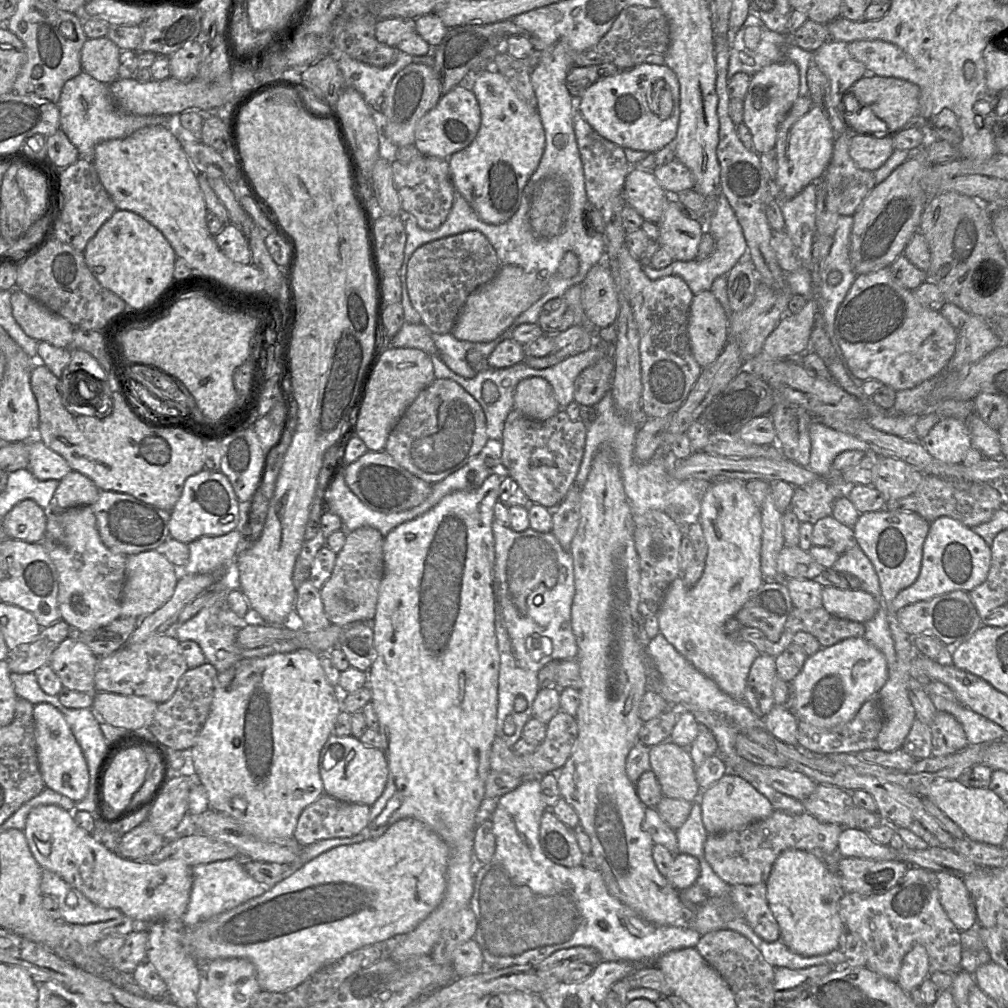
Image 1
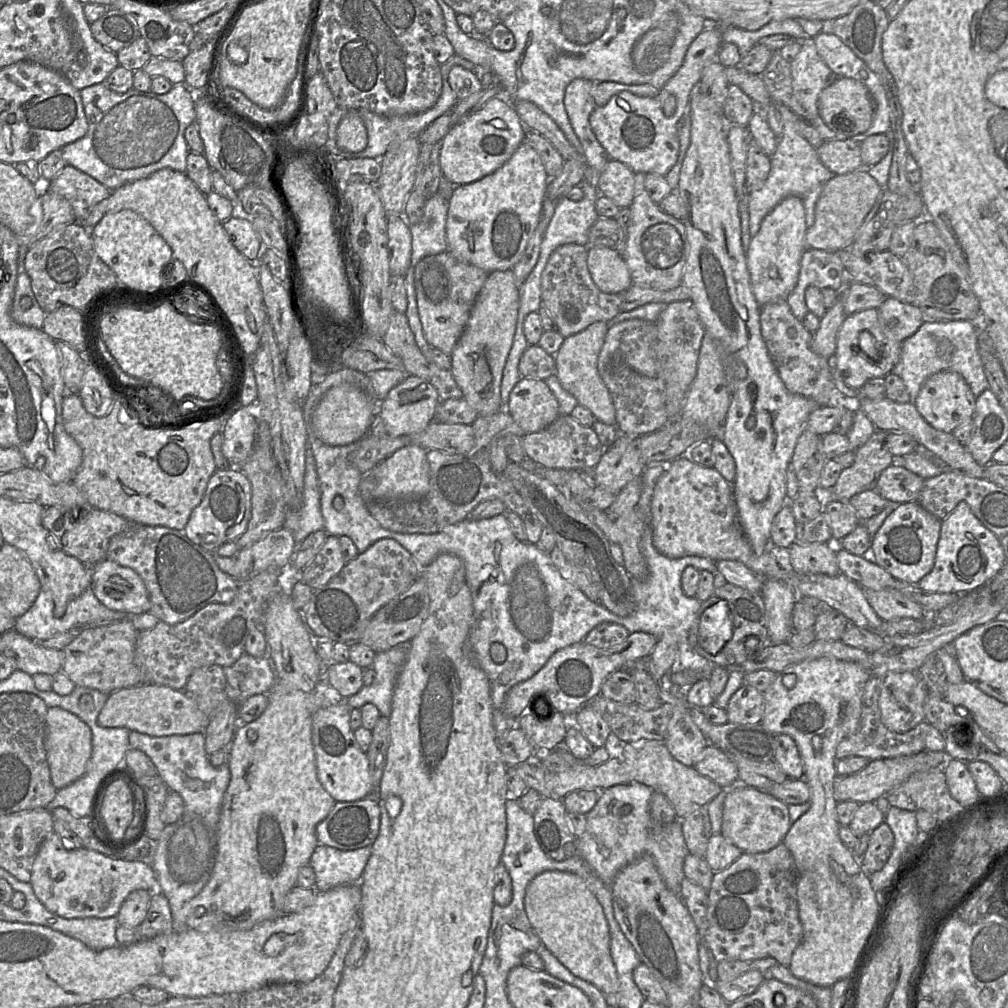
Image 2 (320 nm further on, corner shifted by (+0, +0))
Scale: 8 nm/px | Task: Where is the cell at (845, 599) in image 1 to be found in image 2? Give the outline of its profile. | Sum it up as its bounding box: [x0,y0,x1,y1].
[917,502,1005,594]

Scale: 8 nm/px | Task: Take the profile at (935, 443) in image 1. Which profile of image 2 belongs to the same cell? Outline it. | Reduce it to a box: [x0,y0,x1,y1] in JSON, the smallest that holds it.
[914,370,976,433]

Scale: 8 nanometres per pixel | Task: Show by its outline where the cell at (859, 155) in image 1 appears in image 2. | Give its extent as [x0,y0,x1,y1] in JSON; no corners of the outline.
[816,138,863,175]

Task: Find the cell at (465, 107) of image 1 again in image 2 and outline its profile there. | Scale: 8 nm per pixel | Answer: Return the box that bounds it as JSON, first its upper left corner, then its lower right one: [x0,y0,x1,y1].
[439,97,528,185]

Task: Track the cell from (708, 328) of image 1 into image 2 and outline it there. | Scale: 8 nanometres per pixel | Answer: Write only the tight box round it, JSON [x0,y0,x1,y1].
[746,196,807,307]

